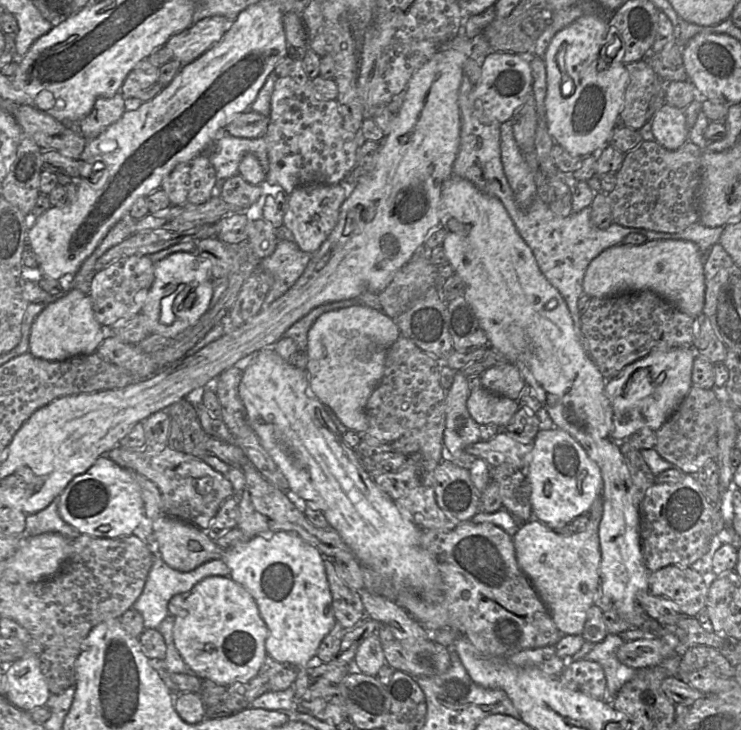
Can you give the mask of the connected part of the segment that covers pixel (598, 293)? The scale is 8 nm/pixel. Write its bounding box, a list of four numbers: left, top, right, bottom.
[583,240,705,318]

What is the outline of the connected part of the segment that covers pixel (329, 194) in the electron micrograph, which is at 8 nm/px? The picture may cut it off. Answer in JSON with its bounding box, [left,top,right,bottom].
[281,181,346,253]

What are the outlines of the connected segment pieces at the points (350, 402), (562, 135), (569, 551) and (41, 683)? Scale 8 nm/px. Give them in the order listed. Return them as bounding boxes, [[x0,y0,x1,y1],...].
[[306,305,399,432],[545,15,629,157],[512,495,603,635],[2,654,51,712]]

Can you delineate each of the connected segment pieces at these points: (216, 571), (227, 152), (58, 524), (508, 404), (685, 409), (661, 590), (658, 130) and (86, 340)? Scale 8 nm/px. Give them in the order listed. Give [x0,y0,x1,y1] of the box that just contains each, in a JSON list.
[[132,540,230,628],[208,133,268,189],[25,499,81,540],[467,387,519,427],[654,385,720,475],[649,565,709,617],[651,103,689,150],[29,288,107,361]]

